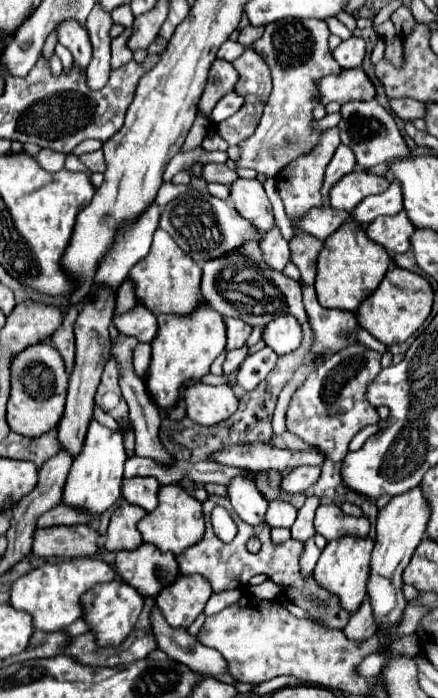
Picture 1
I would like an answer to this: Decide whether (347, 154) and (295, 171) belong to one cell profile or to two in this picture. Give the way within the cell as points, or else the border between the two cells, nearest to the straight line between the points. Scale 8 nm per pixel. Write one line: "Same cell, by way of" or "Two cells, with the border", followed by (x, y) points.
Two cells, with the border (327, 203), (323, 199), (322, 194), (325, 171), (330, 160), (332, 160), (332, 156), (335, 154), (336, 148), (341, 143)

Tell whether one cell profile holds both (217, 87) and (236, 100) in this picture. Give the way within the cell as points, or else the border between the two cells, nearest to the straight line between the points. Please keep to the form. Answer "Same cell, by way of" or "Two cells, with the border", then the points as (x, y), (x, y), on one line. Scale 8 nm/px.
Two cells, with the border (208, 118), (210, 117), (212, 110), (218, 105), (218, 102), (220, 102), (220, 100), (224, 96), (226, 96), (226, 94), (235, 91)

